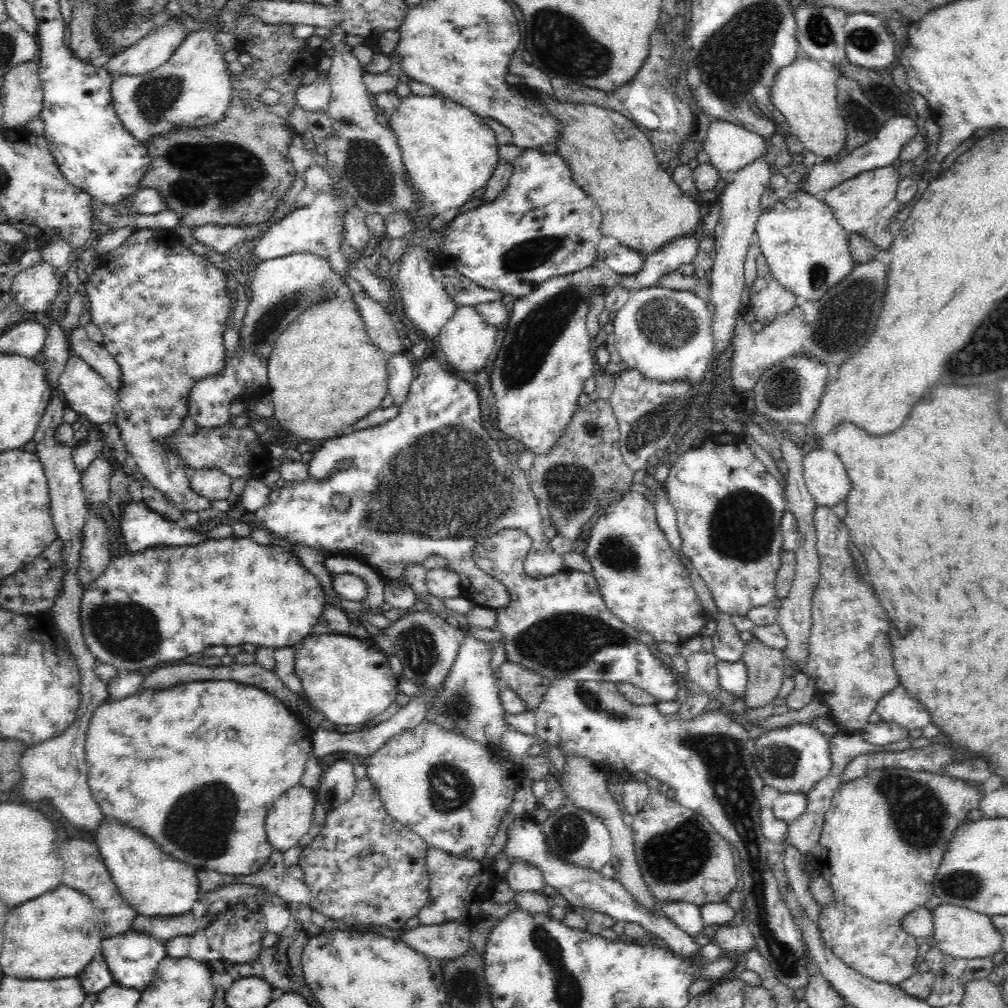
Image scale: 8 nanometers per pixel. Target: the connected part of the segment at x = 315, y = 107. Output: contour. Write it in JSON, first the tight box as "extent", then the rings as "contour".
{"extent":[296,73,331,115],"contour":[[[319,73],[319,77],[311,84],[303,84],[296,89],[296,103],[307,113],[322,112],[328,115],[331,97],[331,84],[328,73]]]}

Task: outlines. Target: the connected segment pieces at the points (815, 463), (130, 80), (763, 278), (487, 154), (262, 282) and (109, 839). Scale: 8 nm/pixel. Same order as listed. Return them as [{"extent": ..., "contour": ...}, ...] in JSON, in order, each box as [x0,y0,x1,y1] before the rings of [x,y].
[{"extent":[802,450,850,507],"contour":[[[812,450],[804,454],[802,468],[807,489],[817,504],[833,507],[845,500],[850,479],[835,452]]]},{"extent":[111,30,232,145],"contour":[[[192,30],[186,34],[181,45],[174,51],[165,65],[141,77],[124,75],[112,79],[111,95],[118,119],[122,125],[137,138],[142,144],[148,145],[148,138],[166,134],[177,127],[202,127],[218,123],[228,108],[232,87],[230,87],[230,76],[226,69],[226,62],[222,59],[223,51],[214,40],[213,31]]]},{"extent":[749,255,797,327],"contour":[[[760,255],[756,262],[756,278],[749,291],[749,306],[754,319],[764,327],[797,305],[797,296],[784,288],[771,273],[767,260]]]},{"extent":[390,94,498,216],"contour":[[[410,94],[400,97],[398,108],[390,113],[390,129],[397,136],[402,149],[402,160],[407,170],[407,178],[411,188],[417,192],[417,198],[423,206],[421,216],[434,214],[449,215],[472,198],[472,194],[485,186],[492,176],[498,158],[498,141],[495,132],[482,117],[473,114],[470,109],[442,97],[438,94],[419,96]]]},{"extent":[238,253,351,360],"contour":[[[296,253],[260,261],[254,270],[250,288],[252,296],[238,328],[240,347],[244,354],[248,352],[259,360],[270,358],[278,336],[281,336],[306,308],[336,296],[351,297],[350,289],[330,269],[328,261],[308,253]]]},{"extent":[94,816,202,917],"contour":[[[102,816],[94,843],[110,873],[120,896],[143,917],[178,916],[190,912],[194,902],[202,896],[197,879],[197,868],[176,861],[156,846],[140,831],[118,823],[114,818]]]}]

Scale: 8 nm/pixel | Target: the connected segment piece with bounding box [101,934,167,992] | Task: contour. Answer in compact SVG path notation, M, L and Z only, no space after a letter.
M124 934L103 939L101 951L108 965L114 984L124 988L134 988L137 991L146 991L153 982L156 968L166 958L164 942L150 937L150 954L140 960L126 960L120 954L120 942L124 940Z

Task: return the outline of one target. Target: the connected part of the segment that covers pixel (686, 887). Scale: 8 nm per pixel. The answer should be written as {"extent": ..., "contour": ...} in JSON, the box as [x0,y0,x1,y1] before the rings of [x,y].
{"extent":[630,792,737,906],"contour":[[[651,792],[645,806],[633,817],[630,828],[634,836],[635,855],[644,881],[659,902],[691,902],[696,906],[708,902],[722,902],[736,886],[737,860],[731,845],[722,839],[702,816],[670,800],[666,792]]]}

